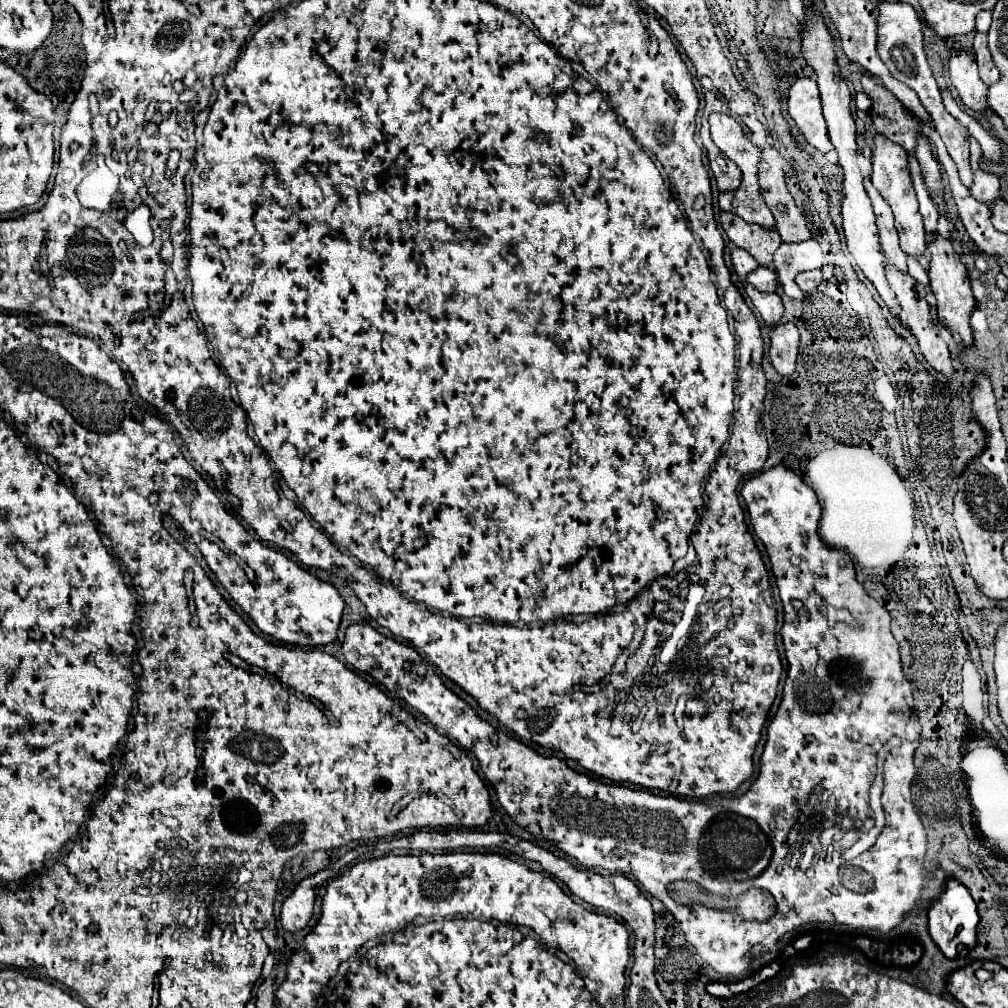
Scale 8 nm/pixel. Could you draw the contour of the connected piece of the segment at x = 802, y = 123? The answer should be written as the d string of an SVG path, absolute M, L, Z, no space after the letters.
M799 78L789 88L787 112L793 118L793 122L797 124L799 132L805 136L805 140L813 148L817 148L819 152L833 150L833 144L829 142L829 136L825 132L819 88L813 78Z

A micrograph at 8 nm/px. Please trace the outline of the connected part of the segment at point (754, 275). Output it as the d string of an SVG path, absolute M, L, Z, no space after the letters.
M759 266L755 272L751 272L747 276L747 280L757 288L757 290L765 290L765 292L775 292L779 282L777 282L777 272L773 268L763 268Z

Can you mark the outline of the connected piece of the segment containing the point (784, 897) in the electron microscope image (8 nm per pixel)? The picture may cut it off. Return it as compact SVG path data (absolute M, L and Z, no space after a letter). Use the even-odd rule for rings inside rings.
M775 466L767 472L761 472L757 476L753 476L751 480L747 480L741 488L741 496L747 504L747 510L749 510L749 518L751 518L751 524L753 524L753 530L755 534L763 540L765 548L767 548L767 554L769 554L769 562L771 562L771 570L775 574L775 582L777 582L777 588L779 588L779 594L781 594L781 602L783 602L783 608L785 608L785 622L781 626L781 638L783 638L783 646L785 646L785 656L787 656L787 662L789 662L789 670L787 670L787 680L785 680L785 686L783 686L783 700L779 704L779 710L775 714L775 718L771 720L769 728L767 728L767 742L765 742L765 748L763 748L763 754L759 758L759 776L755 778L755 782L751 784L751 788L739 796L737 800L733 802L725 802L725 804L717 804L717 806L707 806L703 802L687 802L687 800L681 800L681 798L675 798L675 796L653 796L651 792L645 792L645 790L631 790L627 786L619 786L619 784L603 784L603 782L597 782L585 774L577 774L575 770L567 768L567 764L555 756L541 756L537 754L535 750L531 750L529 746L525 746L523 742L511 738L505 730L495 730L489 722L481 720L477 716L477 712L467 704L463 702L459 696L455 696L449 688L443 686L441 678L429 670L429 674L425 678L419 678L415 676L413 672L403 672L404 664L410 662L411 664L417 664L422 661L419 654L412 647L406 646L402 643L398 643L394 638L387 638L383 634L379 634L375 628L371 628L369 624L353 624L347 628L347 634L345 634L345 642L343 642L343 654L347 658L347 662L359 670L359 672L365 672L369 676L373 676L379 684L383 684L391 694L395 694L397 698L405 700L409 706L413 706L417 712L421 712L433 726L437 726L439 730L447 732L449 736L453 736L461 746L469 748L475 758L479 760L481 764L481 770L485 774L485 778L493 784L495 788L495 794L497 794L497 800L501 802L501 806L505 808L505 812L521 826L521 828L529 828L531 824L537 824L541 828L541 836L549 842L553 842L561 852L565 852L567 856L575 858L583 868L603 868L607 872L619 872L619 874L625 874L625 876L631 876L633 880L639 882L641 890L651 894L653 898L661 900L663 906L675 916L677 924L681 926L687 942L691 942L695 948L697 948L697 954L717 972L721 974L723 980L731 980L731 982L737 982L737 980L743 980L747 976L751 976L753 972L757 972L759 968L763 968L765 964L769 964L775 956L765 956L765 960L759 960L759 954L762 952L762 946L772 946L778 943L779 938L787 932L791 932L801 926L801 924L807 924L807 922L837 922L837 924L847 924L847 926L853 930L859 930L859 932L866 930L881 930L881 932L889 932L893 930L903 918L905 914L915 906L915 900L921 896L921 890L923 890L923 884L925 884L925 872L923 872L923 858L925 858L925 850L927 850L927 834L925 834L925 828L919 820L919 814L915 812L915 806L913 806L913 800L911 800L911 780L915 776L915 766L913 766L913 744L918 746L919 740L908 742L905 734L905 724L907 720L913 716L911 709L911 684L907 682L907 678L903 676L903 670L901 670L901 660L899 660L899 644L895 642L893 634L891 634L891 616L889 612L877 604L877 600L873 600L865 588L857 582L855 578L855 568L853 568L853 562L849 558L849 554L845 554L843 550L835 550L835 548L829 548L821 542L819 534L817 534L817 522L821 518L821 504L819 504L819 498L817 494L789 468L785 466ZM825 606L837 606L837 608L847 608L851 612L851 616L863 626L861 630L855 630L851 626L835 626L835 628L829 628L827 626L827 616L825 616ZM895 737L901 739L901 745L894 745L891 748L889 754L885 756L883 764L883 781L884 787L882 791L881 804L885 814L885 826L881 830L881 834L878 835L875 844L867 851L861 853L857 857L851 860L842 860L841 856L844 849L851 848L853 846L853 837L847 837L847 830L841 828L839 836L835 834L835 820L837 820L837 800L839 798L847 798L849 800L849 817L853 820L858 819L858 816L868 811L869 801L869 786L873 783L875 778L875 764L877 764L877 752L881 750L881 747L887 742L896 740ZM856 867L863 869L862 880L861 873L857 874ZM675 880L693 880L697 884L703 886L703 890L707 892L717 892L721 896L739 896L743 892L747 892L749 888L763 888L763 890L769 890L777 902L777 912L773 918L765 920L765 922L749 922L749 920L743 920L741 916L733 914L733 912L723 912L723 910L711 910L711 908L705 908L701 904L679 904L675 902L669 892L667 892L667 886Z

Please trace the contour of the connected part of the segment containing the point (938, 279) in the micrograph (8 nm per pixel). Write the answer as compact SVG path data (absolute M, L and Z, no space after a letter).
M935 236L929 244L927 250L931 254L931 270L929 270L929 278L931 278L931 290L937 298L937 316L939 322L951 332L955 334L963 346L971 346L973 344L973 330L969 324L971 312L975 310L975 298L971 292L971 280L967 274L967 268L961 264L959 254L953 250L953 244L949 238L941 238Z

